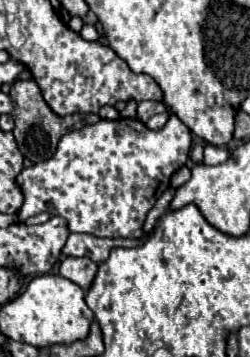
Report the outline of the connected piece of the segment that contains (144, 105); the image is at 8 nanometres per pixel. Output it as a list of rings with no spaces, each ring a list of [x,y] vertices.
[[[144,101],[140,102],[137,107],[137,119],[143,123],[155,114],[167,111],[163,102],[158,101]]]

